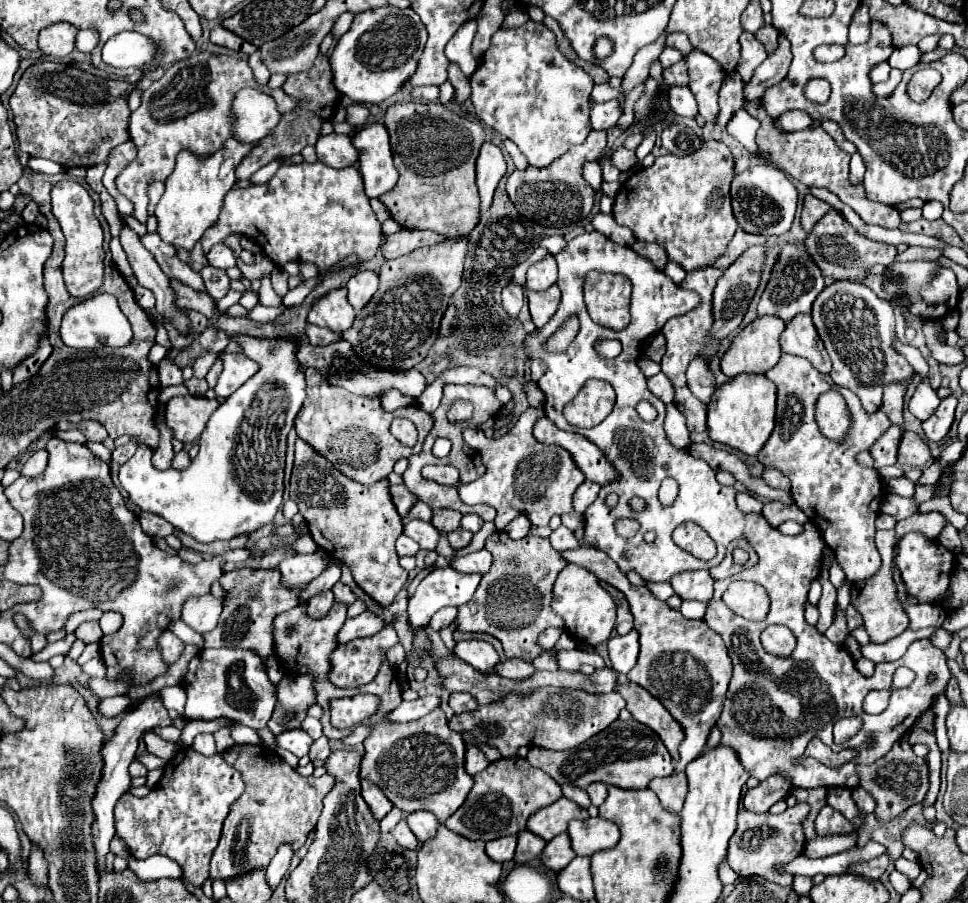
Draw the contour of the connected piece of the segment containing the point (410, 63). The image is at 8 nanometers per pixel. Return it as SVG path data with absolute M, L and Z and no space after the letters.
M387 5L357 13L351 29L337 41L329 59L335 75L335 87L355 103L381 103L389 99L415 73L425 41L425 25L411 7L399 9Z

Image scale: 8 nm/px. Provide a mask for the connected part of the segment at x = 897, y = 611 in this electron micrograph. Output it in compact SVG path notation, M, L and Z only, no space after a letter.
M877 531L877 549L881 553L881 567L875 577L859 583L851 583L851 605L861 613L863 625L871 637L873 643L885 643L897 635L901 635L907 625L909 617L903 611L901 603L897 601L895 593L895 581L891 577L891 563L893 563L893 545L895 545L895 531Z

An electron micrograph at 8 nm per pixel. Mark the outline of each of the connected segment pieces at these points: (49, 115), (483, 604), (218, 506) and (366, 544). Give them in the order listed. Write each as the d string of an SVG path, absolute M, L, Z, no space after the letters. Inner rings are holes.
M39 61L31 65L17 83L9 105L15 115L19 149L31 157L43 157L61 167L91 167L103 163L109 151L129 139L129 107L121 97L135 85L127 81L109 81L85 73L73 65ZM103 133L103 147L91 145Z
M493 533L485 549L493 555L493 567L483 575L477 593L471 601L459 607L457 629L463 633L487 633L503 643L507 657L535 659L543 649L537 645L537 637L547 627L563 627L563 619L551 611L551 587L559 571L567 565L561 555L551 547L549 539L527 535L519 541L507 533ZM493 583L493 593L489 587Z
M239 335L239 337L231 337L231 341L239 343L241 349L243 349L243 353L245 353L247 357L251 357L253 361L259 361L261 369L259 369L245 385L241 385L233 395L229 395L229 397L217 407L217 411L211 415L211 419L209 419L209 423L207 423L203 435L199 437L199 447L201 447L201 449L199 449L197 457L191 461L191 465L189 465L187 469L181 469L181 471L179 471L179 469L159 471L159 469L155 469L155 467L151 465L151 449L149 449L149 447L139 447L137 453L135 453L127 463L123 463L121 469L119 469L121 487L127 491L127 495L131 497L131 501L137 503L137 505L141 507L141 511L149 511L149 513L155 513L155 515L163 517L165 521L169 521L169 523L175 525L179 531L183 531L185 535L193 537L193 539L199 541L199 543L209 543L209 541L217 541L217 539L233 539L235 535L251 535L251 533L255 533L257 529L261 529L261 527L273 523L275 513L277 513L279 507L283 505L283 471L285 471L283 467L285 467L287 433L289 433L289 429L293 427L293 419L295 419L295 415L299 413L299 409L301 409L301 405L303 405L303 401L305 401L305 375L301 373L301 365L299 365L299 361L297 361L297 357L295 357L295 343L293 343L291 339L253 339L253 337Z
M297 439L297 449L295 449L295 467L291 475L291 499L297 501L299 513L305 517L309 525L309 533L313 541L325 549L329 555L335 559L343 559L345 565L351 567L355 583L381 607L389 607L395 599L395 595L401 591L401 587L407 581L407 571L399 565L399 557L395 553L395 539L403 533L403 523L399 513L395 511L395 505L389 497L389 481L383 479L371 487L359 485L353 479L347 479L341 475L333 465L311 451L307 443Z

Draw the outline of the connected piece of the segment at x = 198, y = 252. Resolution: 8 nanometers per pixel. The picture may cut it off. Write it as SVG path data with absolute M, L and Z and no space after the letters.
M197 243L197 245L193 247L193 251L181 251L181 249L177 249L177 255L179 255L179 259L185 261L193 271L201 271L201 269L207 265L207 257L205 257L205 253L203 253L203 249L201 249L201 243Z

